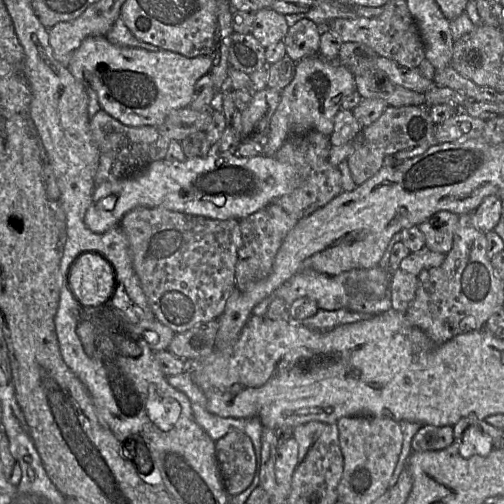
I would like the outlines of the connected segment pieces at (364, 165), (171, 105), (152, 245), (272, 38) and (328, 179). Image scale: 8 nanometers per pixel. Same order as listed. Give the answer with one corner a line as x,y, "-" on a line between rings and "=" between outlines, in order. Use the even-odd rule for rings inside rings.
388,106
375,122
363,127
352,141
353,152
346,161
355,184
357,186
363,184
384,166
421,155
439,144
435,137
435,127
428,107
=
90,36
72,53
67,68
85,87
96,92
101,109
122,124
157,126
161,125
171,112
189,107
196,82
208,74
211,67
211,56
187,58
162,49
151,52
140,48
121,47
110,43
106,36
=
137,207
120,222
130,247
134,270
156,320
174,333
218,319
235,288
237,252
241,246
239,220
217,220
185,214
161,207
=
271,8
255,12
251,34
265,49
283,41
289,29
286,17
=
312,130
289,137
274,155
278,161
291,164
298,173
299,186
291,193
281,196
274,202
298,221
325,206
343,192
341,173
337,166
333,166
329,162
331,147
328,136

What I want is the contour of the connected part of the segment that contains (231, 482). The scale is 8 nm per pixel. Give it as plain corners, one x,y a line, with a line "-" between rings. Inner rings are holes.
233,430
215,441
215,457
230,497
245,491
256,473
256,457
248,436

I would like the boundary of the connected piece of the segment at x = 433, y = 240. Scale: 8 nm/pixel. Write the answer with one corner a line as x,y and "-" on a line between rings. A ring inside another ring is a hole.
440,211
418,226
425,236
425,246
434,252
446,255
453,246
459,216

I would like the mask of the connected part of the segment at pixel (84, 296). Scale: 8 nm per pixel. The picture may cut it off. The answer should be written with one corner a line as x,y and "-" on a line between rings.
84,252
70,266
68,284
84,309
101,309
113,293
113,269
102,255

